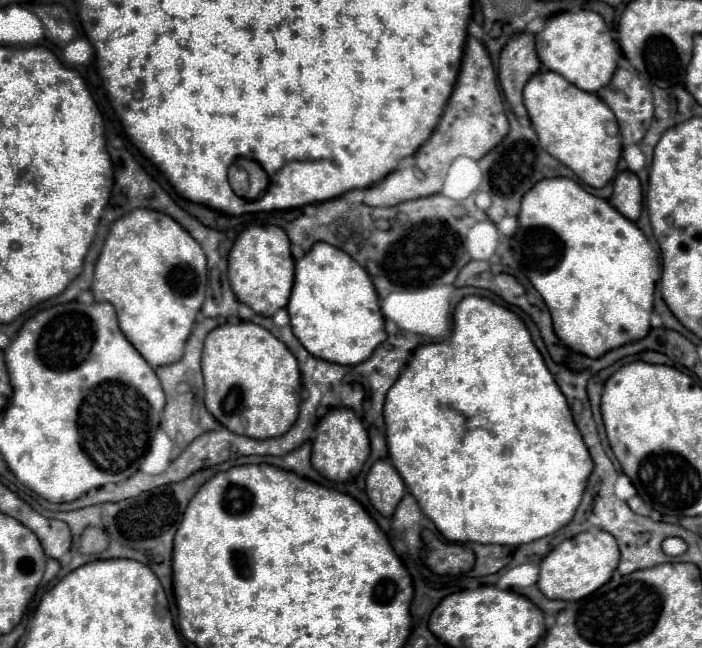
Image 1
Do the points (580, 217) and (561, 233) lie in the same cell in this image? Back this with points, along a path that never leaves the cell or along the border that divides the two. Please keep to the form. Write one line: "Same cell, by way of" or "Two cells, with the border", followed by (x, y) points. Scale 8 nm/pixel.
Same cell, by way of (564, 234)

